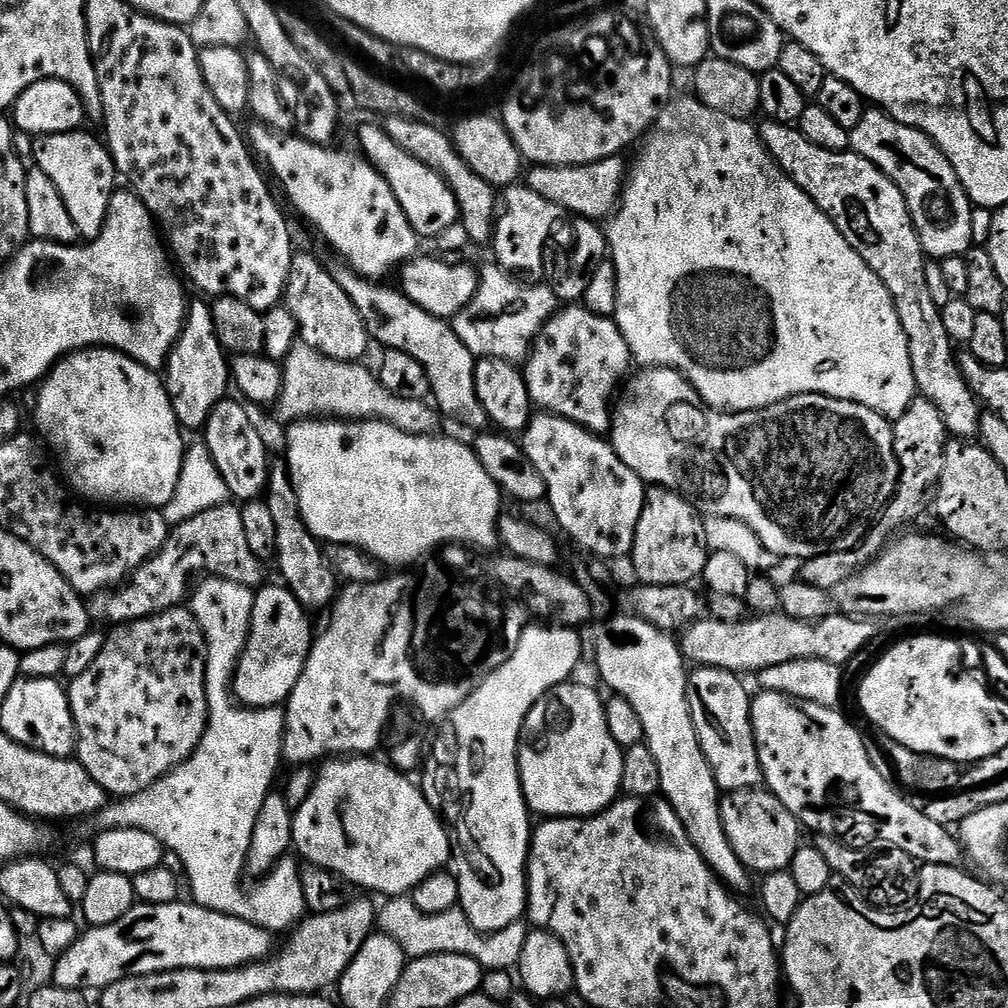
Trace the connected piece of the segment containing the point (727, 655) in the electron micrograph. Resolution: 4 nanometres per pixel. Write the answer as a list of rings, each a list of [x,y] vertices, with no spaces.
[[[783,614],[756,616],[738,622],[701,618],[683,629],[678,643],[689,665],[702,668],[721,668],[727,672],[758,674],[782,662],[821,660],[847,666],[876,636],[871,619],[829,614],[816,623],[802,622]]]

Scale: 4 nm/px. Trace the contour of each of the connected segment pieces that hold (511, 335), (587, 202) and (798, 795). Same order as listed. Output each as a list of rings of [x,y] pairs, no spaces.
[[[489,262],[479,269],[480,285],[470,302],[450,323],[473,356],[502,358],[520,366],[532,351],[532,342],[551,316],[558,311],[558,301],[551,288],[540,282],[521,282],[505,272],[499,264]]]
[[[623,155],[611,156],[610,158],[599,160],[593,164],[579,164],[578,166],[538,164],[527,169],[526,187],[530,190],[534,190],[534,194],[542,194],[542,198],[546,198],[546,202],[554,202],[554,206],[562,206],[565,213],[572,215],[573,212],[573,217],[600,222],[603,221],[603,216],[608,218],[615,213],[622,199],[626,177],[630,171],[626,160],[624,164],[624,159],[625,157]]]
[[[760,690],[757,691],[757,693],[755,693],[755,695],[752,696],[752,729],[754,730],[754,738],[756,739],[756,749],[758,750],[758,758],[760,759],[760,769],[763,770],[764,772],[763,783],[766,785],[767,791],[771,792],[772,795],[777,796],[778,799],[782,802],[782,806],[786,806],[786,810],[790,810],[790,814],[794,814],[794,818],[800,821],[801,825],[803,825],[803,827],[807,829],[807,831],[809,828],[809,830],[812,831],[812,834],[831,836],[832,839],[834,840],[847,842],[849,845],[852,846],[868,846],[864,844],[885,844],[885,846],[888,847],[888,850],[895,850],[898,852],[905,852],[906,854],[910,854],[912,856],[912,859],[919,862],[921,865],[951,864],[953,866],[956,866],[961,863],[960,860],[962,860],[962,845],[959,839],[957,839],[957,837],[953,835],[953,833],[951,836],[950,834],[951,831],[949,831],[948,828],[943,828],[942,826],[938,826],[938,822],[930,822],[930,818],[926,818],[926,814],[924,813],[924,811],[922,811],[919,807],[915,808],[915,806],[912,805],[910,801],[903,800],[903,798],[900,797],[899,794],[896,793],[894,789],[892,789],[893,781],[891,779],[889,779],[890,781],[888,781],[887,778],[884,777],[883,774],[880,773],[878,769],[876,769],[875,762],[872,761],[870,757],[868,757],[869,745],[866,743],[866,740],[865,740],[866,745],[864,745],[863,738],[860,737],[859,734],[856,733],[855,730],[852,729],[850,725],[848,725],[847,718],[844,717],[842,713],[840,713],[840,710],[837,710],[836,708],[827,708],[826,706],[818,706],[814,702],[806,702],[805,700],[799,700],[798,698],[794,698],[793,696],[787,696],[786,694],[782,694],[781,692],[766,692]]]

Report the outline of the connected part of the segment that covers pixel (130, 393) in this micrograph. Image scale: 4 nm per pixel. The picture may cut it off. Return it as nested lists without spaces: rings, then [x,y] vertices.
[[[85,347],[83,352],[73,352],[59,361],[44,377],[38,391],[36,424],[40,427],[39,435],[49,449],[52,447],[60,455],[59,471],[77,497],[85,496],[80,498],[96,506],[127,506],[132,510],[162,510],[170,498],[174,498],[186,443],[180,437],[182,429],[176,422],[168,389],[153,369],[111,348]]]

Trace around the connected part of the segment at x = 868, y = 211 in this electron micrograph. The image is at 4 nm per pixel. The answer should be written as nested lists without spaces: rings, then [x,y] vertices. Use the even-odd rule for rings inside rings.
[[[765,119],[763,123],[758,128],[760,140],[776,161],[777,168],[785,176],[789,176],[803,192],[810,194],[810,198],[825,212],[830,222],[834,222],[842,238],[846,238],[846,242],[850,242],[850,246],[858,250],[862,262],[866,262],[866,266],[870,266],[870,270],[878,274],[882,286],[890,290],[890,298],[898,310],[898,322],[902,322],[902,330],[908,339],[910,370],[914,370],[917,393],[923,399],[929,400],[938,410],[938,414],[942,414],[942,422],[953,437],[979,437],[982,405],[962,374],[957,349],[952,349],[952,336],[948,333],[947,322],[944,321],[945,313],[930,295],[930,286],[926,282],[926,266],[929,261],[925,257],[920,235],[916,233],[916,227],[910,218],[906,198],[902,198],[902,190],[898,190],[898,186],[894,186],[894,182],[890,182],[890,178],[886,178],[886,174],[878,170],[878,166],[874,166],[857,152],[822,150],[822,146],[814,146],[814,142],[807,140],[800,133],[799,127],[780,124],[777,120],[770,119]]]

